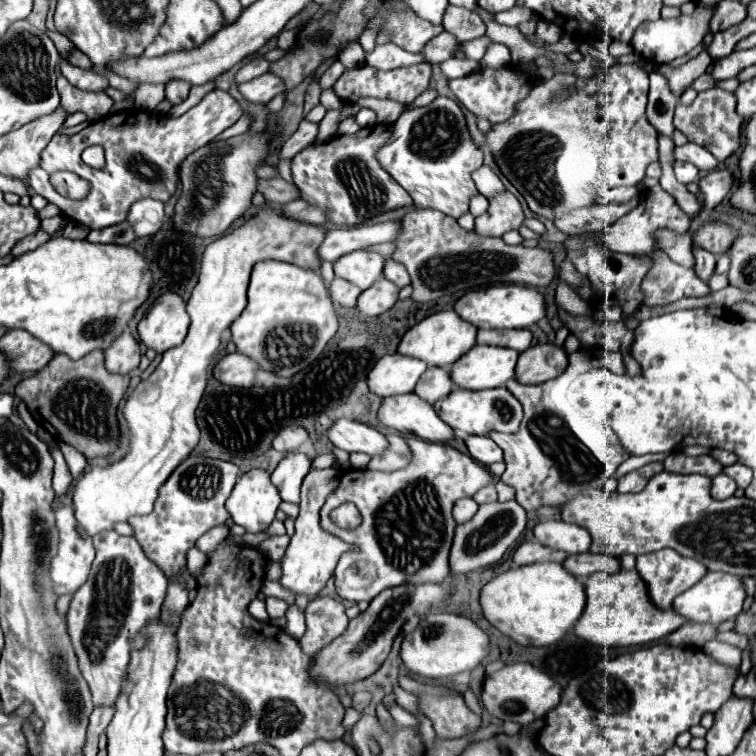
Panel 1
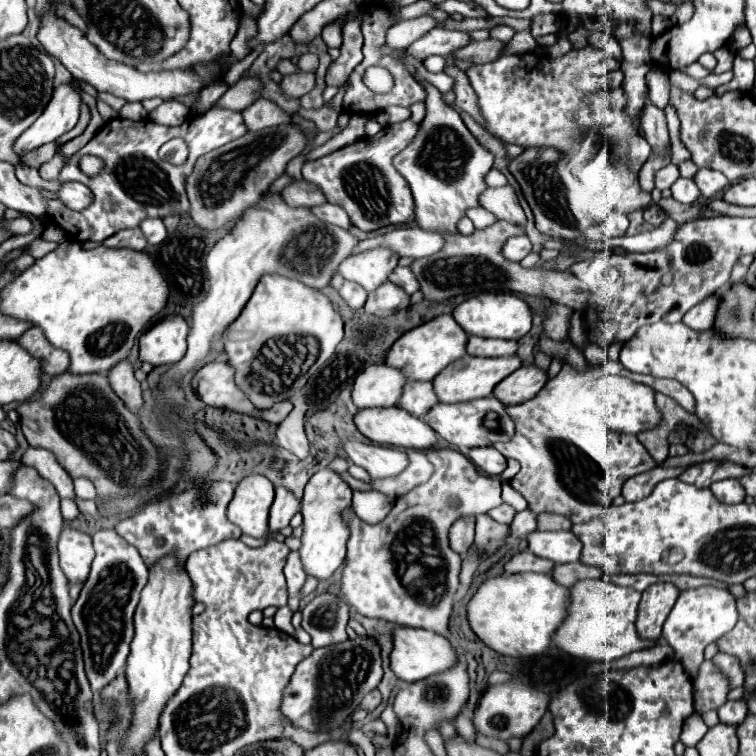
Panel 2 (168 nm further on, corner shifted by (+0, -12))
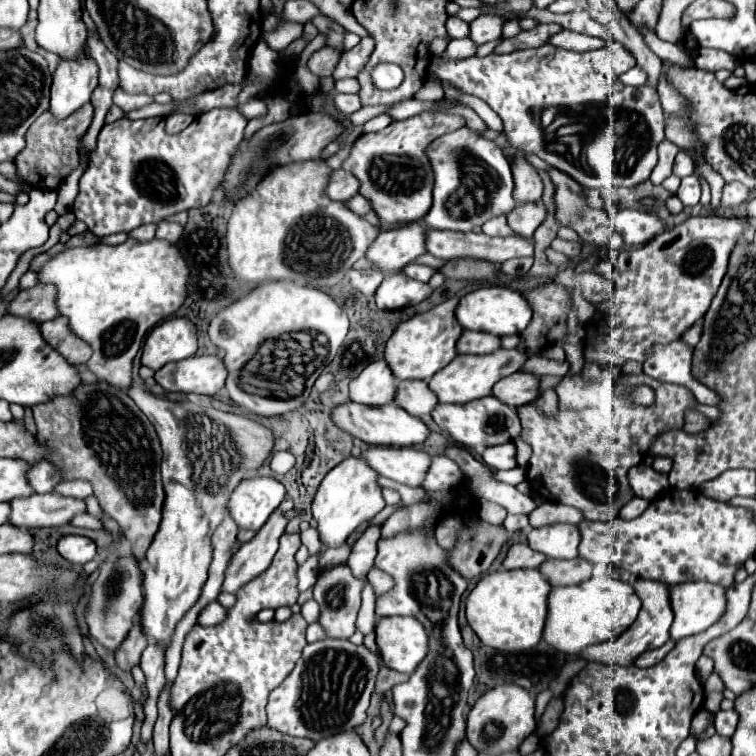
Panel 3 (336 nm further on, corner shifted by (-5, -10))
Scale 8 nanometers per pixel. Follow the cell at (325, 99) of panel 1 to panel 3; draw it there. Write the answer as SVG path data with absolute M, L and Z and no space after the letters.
M357 78L337 80L335 90L337 90L337 92L353 92L353 94L357 94L357 90L359 90L359 82L357 82Z

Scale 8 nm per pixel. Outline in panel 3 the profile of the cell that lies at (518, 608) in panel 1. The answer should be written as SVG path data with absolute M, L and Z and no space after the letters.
M539 570L489 572L467 596L467 622L475 630L479 640L489 648L505 652L531 650L533 646L537 646L543 634L549 590L551 586Z

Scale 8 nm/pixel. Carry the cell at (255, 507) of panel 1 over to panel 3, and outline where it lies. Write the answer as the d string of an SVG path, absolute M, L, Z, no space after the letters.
M247 478L229 498L229 516L239 528L259 530L285 498L285 486L275 478Z

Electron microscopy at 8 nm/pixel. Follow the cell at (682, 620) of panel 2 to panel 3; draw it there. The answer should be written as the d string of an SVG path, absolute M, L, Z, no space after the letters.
M679 582L677 586L669 586L669 598L671 598L673 614L675 614L675 620L671 626L671 638L675 642L685 636L707 630L711 624L715 624L721 618L727 606L725 588L717 584L709 584L709 582Z

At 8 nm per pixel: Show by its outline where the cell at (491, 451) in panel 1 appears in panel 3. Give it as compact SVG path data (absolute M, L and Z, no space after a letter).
M513 442L509 444L499 444L499 446L489 446L483 452L483 462L491 470L511 470L517 466L517 448Z

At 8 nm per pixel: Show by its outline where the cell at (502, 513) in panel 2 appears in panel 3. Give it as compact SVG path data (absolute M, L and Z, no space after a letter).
M507 516L503 526L509 530L509 532L529 532L529 520L527 516Z

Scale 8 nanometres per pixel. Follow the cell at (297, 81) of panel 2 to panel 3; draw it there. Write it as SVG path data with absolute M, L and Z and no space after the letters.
M325 46L321 50L317 50L311 58L309 58L309 68L313 74L317 74L319 78L325 78L325 76L331 76L337 62L341 60L341 54L343 54L343 48L337 50L337 48L331 48L331 46Z

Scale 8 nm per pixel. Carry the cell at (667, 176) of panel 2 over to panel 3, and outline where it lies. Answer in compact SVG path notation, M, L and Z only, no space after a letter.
M679 150L679 154L675 156L675 164L673 164L673 174L675 176L679 176L679 178L685 178L685 176L689 176L689 174L693 174L693 158L687 154L687 152L683 152L683 150Z

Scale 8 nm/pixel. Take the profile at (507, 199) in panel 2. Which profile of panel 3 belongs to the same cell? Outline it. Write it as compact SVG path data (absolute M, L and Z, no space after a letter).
M525 154L513 158L513 178L515 178L515 198L517 202L539 202L543 194L543 180L537 168L527 160Z

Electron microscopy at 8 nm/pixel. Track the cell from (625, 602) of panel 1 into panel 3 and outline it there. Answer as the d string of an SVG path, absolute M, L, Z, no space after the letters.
M591 576L573 586L555 586L549 594L549 618L543 640L563 654L579 654L583 648L607 642L625 632L641 610L642 602L629 582L611 576Z

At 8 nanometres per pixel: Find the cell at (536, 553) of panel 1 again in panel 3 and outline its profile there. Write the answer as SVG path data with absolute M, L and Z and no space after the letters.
M513 544L503 560L505 570L515 570L515 568L539 568L545 562L545 554L531 550L527 544Z

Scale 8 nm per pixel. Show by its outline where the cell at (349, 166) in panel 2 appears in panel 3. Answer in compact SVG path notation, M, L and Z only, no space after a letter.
M417 114L413 118L407 120L395 120L391 122L385 130L381 132L373 132L373 134L363 134L351 156L345 160L343 168L353 172L359 180L361 180L361 194L371 202L371 206L375 208L375 212L379 214L379 218L385 224L407 224L407 222L415 222L421 220L427 212L429 206L433 202L433 170L429 166L429 156L425 154L429 142L433 142L435 138L439 138L441 134L449 134L453 130L459 130L465 126L465 118L457 116L457 114Z

